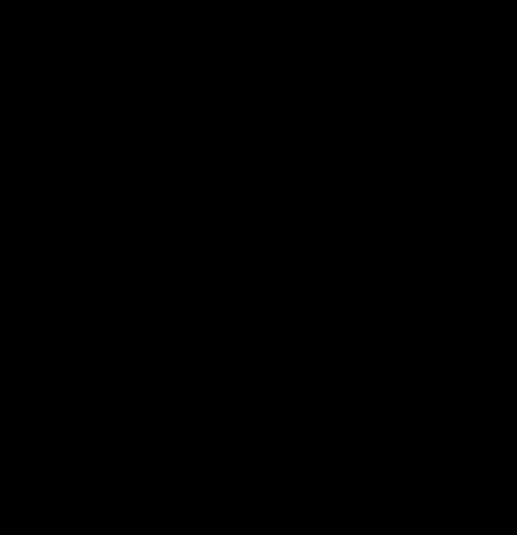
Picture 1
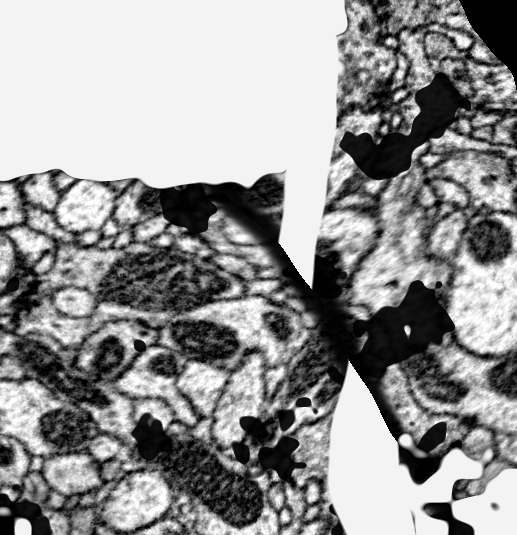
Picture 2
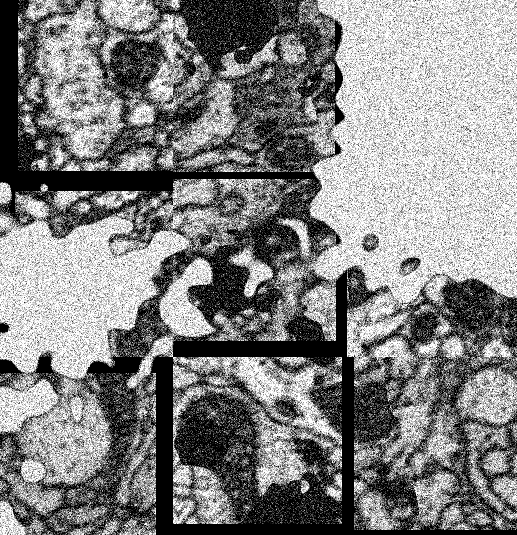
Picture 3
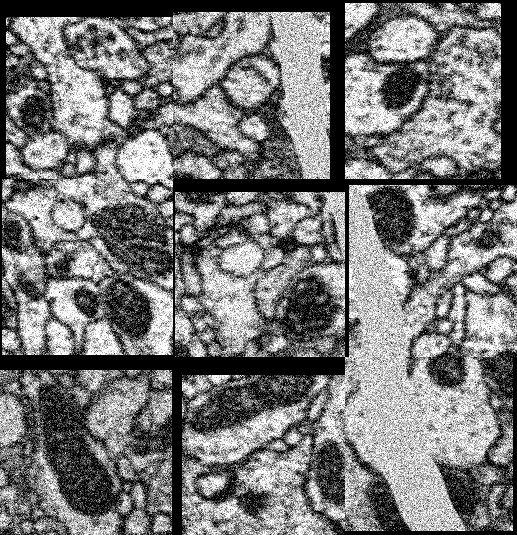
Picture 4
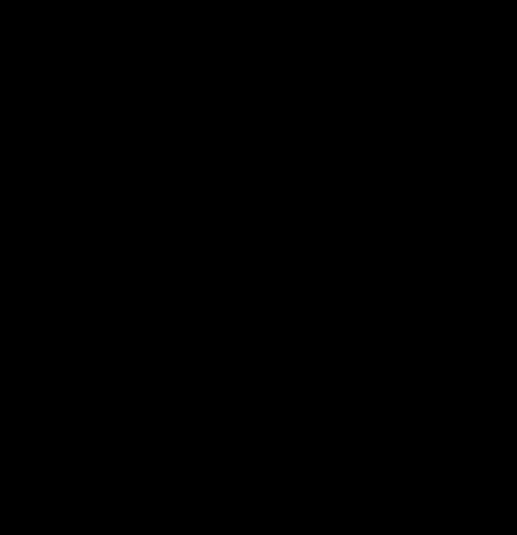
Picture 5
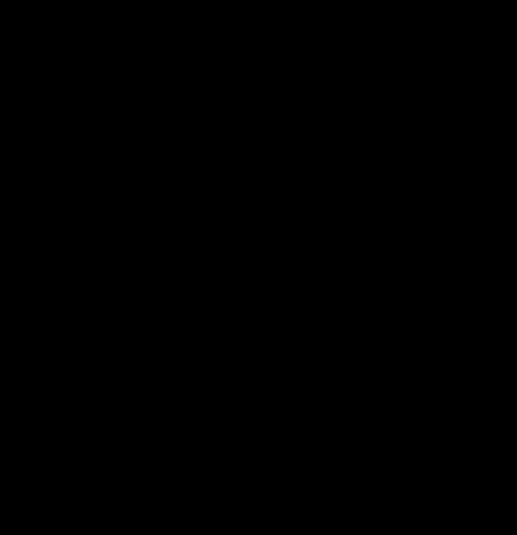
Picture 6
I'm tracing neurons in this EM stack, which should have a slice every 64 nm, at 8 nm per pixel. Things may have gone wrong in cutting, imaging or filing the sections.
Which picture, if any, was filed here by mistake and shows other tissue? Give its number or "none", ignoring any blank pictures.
none

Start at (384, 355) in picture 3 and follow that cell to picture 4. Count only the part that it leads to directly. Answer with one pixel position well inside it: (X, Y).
(102, 347)

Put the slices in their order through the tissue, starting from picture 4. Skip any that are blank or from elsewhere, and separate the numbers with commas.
4, 2, 3

